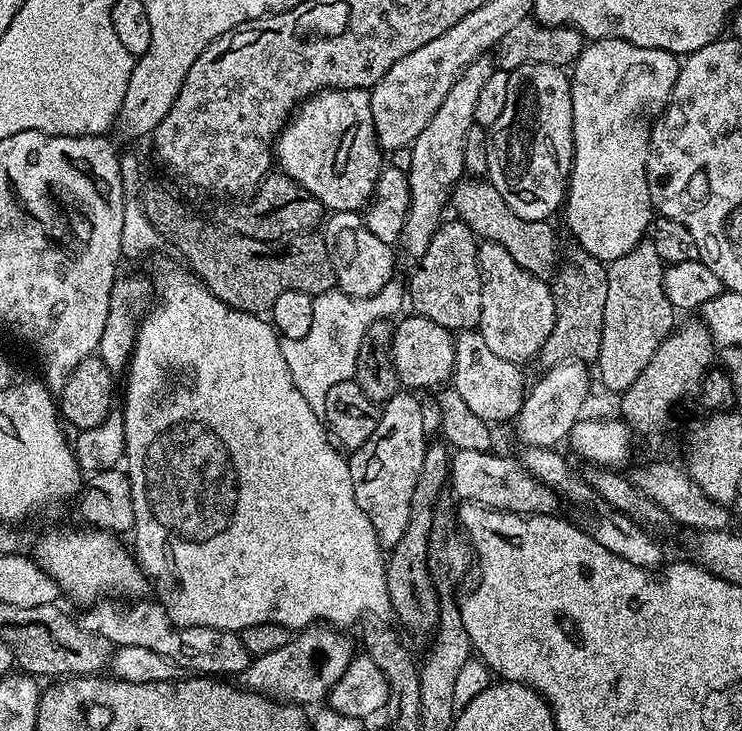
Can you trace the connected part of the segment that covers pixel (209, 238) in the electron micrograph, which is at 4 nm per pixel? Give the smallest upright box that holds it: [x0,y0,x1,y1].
[140,186,335,315]

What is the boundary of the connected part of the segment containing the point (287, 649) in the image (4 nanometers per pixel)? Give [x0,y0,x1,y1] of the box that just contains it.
[238,626,354,706]

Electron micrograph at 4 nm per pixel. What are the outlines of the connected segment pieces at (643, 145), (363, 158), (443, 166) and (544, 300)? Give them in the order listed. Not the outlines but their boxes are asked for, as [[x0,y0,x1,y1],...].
[[566,40,681,262],[274,88,382,212],[402,58,494,258],[478,240,556,366]]

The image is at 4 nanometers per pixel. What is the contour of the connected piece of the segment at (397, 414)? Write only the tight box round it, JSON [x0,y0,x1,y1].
[349,390,428,550]

